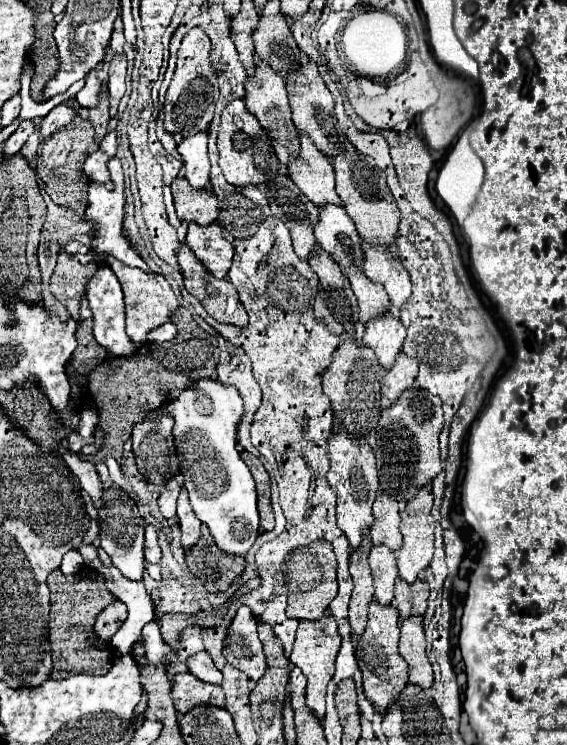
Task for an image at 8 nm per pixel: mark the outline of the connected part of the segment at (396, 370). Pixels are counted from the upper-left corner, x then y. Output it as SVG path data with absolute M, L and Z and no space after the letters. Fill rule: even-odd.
M399 353L395 357L393 367L381 377L381 393L389 401L395 401L405 389L413 385L415 377L417 377L417 359L411 359L405 353Z

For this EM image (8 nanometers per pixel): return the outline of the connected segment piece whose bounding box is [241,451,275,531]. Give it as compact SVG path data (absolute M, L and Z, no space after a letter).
M241 453L241 459L245 461L245 465L251 469L253 479L257 483L257 495L259 495L259 515L261 515L261 527L265 531L273 529L273 509L271 509L271 481L269 475L263 467L263 463L251 455L251 453Z

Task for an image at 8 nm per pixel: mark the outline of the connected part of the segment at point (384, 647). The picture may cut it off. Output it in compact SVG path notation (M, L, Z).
M371 601L367 627L363 631L363 637L359 637L355 645L355 657L363 673L363 691L377 709L387 709L387 705L395 701L403 691L403 687L407 685L409 667L397 651L397 641L399 641L397 619L399 619L399 611L393 605L383 607L381 603Z

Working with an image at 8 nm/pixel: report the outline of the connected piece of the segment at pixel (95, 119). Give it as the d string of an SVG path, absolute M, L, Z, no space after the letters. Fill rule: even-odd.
M103 89L103 95L99 95L99 103L95 107L89 107L89 121L95 127L95 141L99 143L107 133L107 123L109 123L109 91L107 89Z

